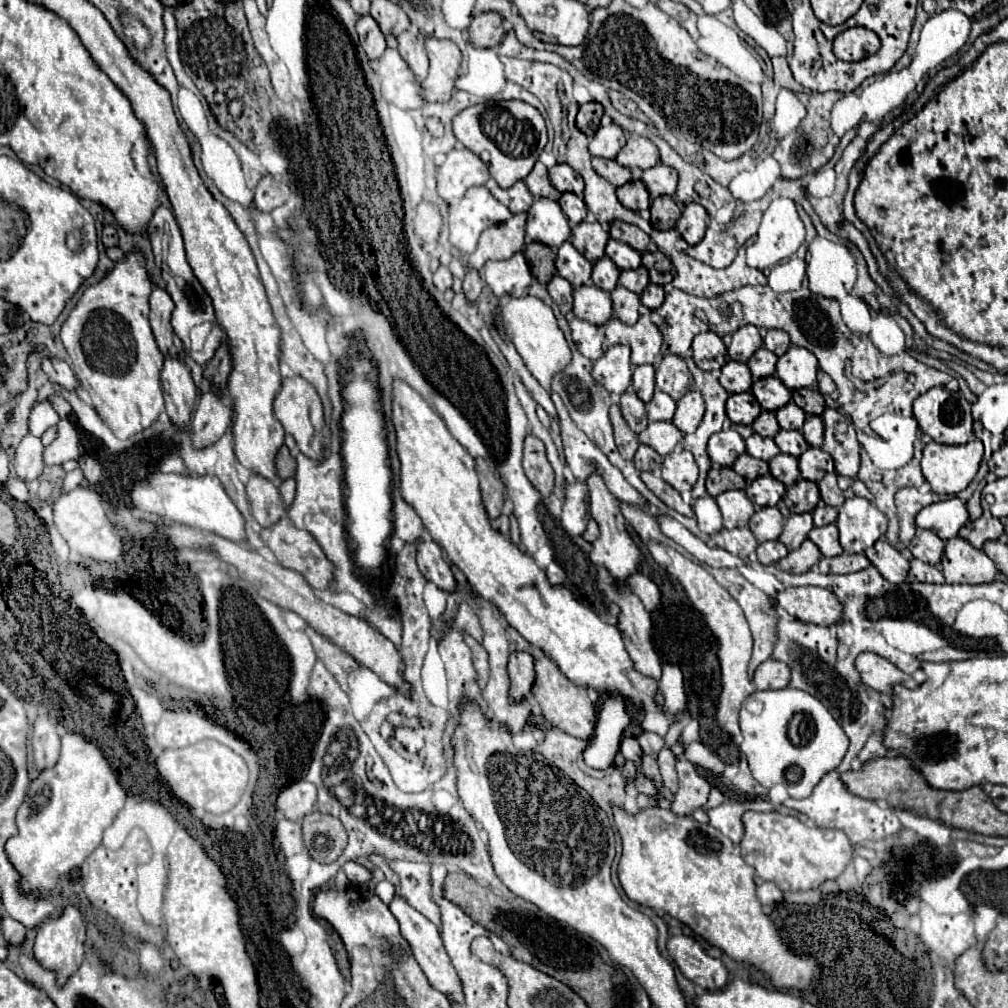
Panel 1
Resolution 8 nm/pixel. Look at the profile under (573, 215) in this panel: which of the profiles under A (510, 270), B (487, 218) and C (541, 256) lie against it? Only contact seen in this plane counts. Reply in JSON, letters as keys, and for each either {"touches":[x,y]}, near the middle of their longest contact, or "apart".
{"A":"apart","B":"apart","C":"apart"}

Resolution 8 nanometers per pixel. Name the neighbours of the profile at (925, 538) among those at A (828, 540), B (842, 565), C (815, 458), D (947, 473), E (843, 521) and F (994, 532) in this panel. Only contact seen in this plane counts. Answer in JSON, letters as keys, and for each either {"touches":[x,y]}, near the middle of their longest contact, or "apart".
{"A":"apart","B":"apart","C":"apart","D":"apart","E":"apart","F":"apart"}

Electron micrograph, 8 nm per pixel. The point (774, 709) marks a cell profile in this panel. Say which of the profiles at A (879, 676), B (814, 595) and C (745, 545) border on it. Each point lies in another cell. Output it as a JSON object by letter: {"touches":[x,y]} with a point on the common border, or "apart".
{"A":"apart","B":"apart","C":"apart"}

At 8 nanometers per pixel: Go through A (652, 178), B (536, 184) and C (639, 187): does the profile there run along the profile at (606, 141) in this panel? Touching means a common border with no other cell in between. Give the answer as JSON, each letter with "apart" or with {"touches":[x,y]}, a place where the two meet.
{"A":"apart","B":"apart","C":"apart"}

